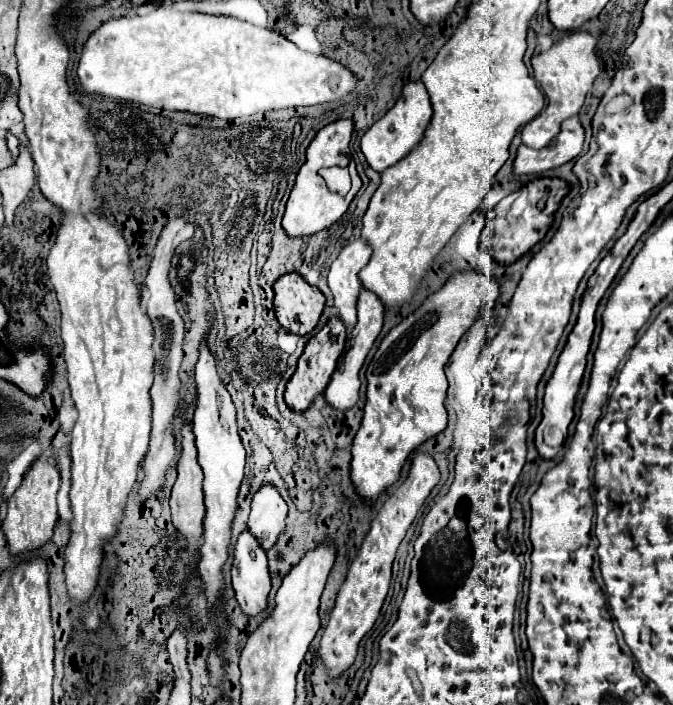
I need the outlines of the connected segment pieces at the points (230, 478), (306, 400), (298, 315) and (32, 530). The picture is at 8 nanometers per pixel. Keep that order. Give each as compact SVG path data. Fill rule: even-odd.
M201 340L199 346L199 358L195 364L195 412L193 412L193 432L197 438L197 450L199 450L199 464L205 474L203 492L205 492L205 544L201 546L201 562L199 572L207 588L209 606L219 604L219 596L223 592L223 576L221 566L229 558L229 538L231 538L231 524L237 512L237 492L245 476L245 448L241 444L239 432L237 432L237 418L235 418L235 406L231 402L231 396L221 382L217 370L215 370L215 358L207 346L207 340Z
M337 316L329 318L329 322L309 338L309 342L305 344L305 352L297 362L297 370L291 376L285 390L285 402L289 404L291 410L297 412L307 410L315 400L315 396L325 390L325 384L329 384L329 376L333 374L333 368L337 368L337 360L345 350L345 340L347 340L347 330Z
M289 272L275 280L273 292L275 316L287 332L305 336L317 326L325 306L325 296L319 288L307 284L297 272Z
M35 462L25 474L21 486L7 502L7 518L3 520L3 534L11 554L23 554L41 548L51 536L57 524L57 492L61 486L59 470L47 462Z

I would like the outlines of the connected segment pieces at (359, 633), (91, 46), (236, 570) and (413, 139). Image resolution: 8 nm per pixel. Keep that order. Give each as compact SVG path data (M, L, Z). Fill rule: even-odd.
M415 454L411 460L407 480L395 490L393 496L389 496L383 502L377 516L371 520L371 528L369 528L357 556L349 564L347 578L345 578L343 586L339 588L335 606L329 614L329 624L323 630L323 636L321 636L321 642L317 648L317 654L331 680L339 678L355 662L359 642L373 628L373 624L381 612L383 600L389 592L391 566L393 566L397 548L399 548L407 528L415 520L419 508L423 506L425 498L431 494L431 490L435 488L437 482L439 482L439 468L437 468L435 460L429 454Z
M161 6L101 24L85 42L79 60L79 80L87 92L139 102L161 110L209 114L223 120L251 116L291 106L313 106L339 100L353 92L357 80L343 64L305 52L279 32L231 18Z
M249 530L241 532L233 546L231 580L235 600L247 616L257 616L267 608L267 596L271 590L267 556Z
M421 80L405 84L401 90L401 98L395 102L395 106L383 118L379 118L361 138L361 152L365 154L367 164L375 172L383 172L385 168L397 164L421 142L421 136L423 136L431 116L433 116L433 108L431 108L425 84Z

